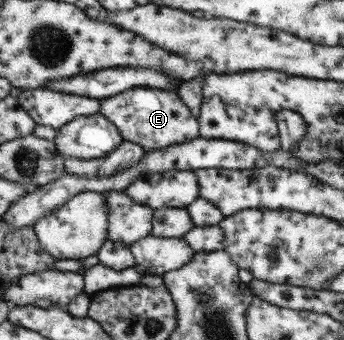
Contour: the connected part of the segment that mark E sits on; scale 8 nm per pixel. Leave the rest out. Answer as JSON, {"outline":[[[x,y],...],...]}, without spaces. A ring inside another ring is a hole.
{"outline":[[[133,87],[99,101],[101,108],[98,112],[115,125],[122,140],[138,144],[144,151],[162,150],[172,144],[181,144],[199,137],[198,121],[176,91]]]}

